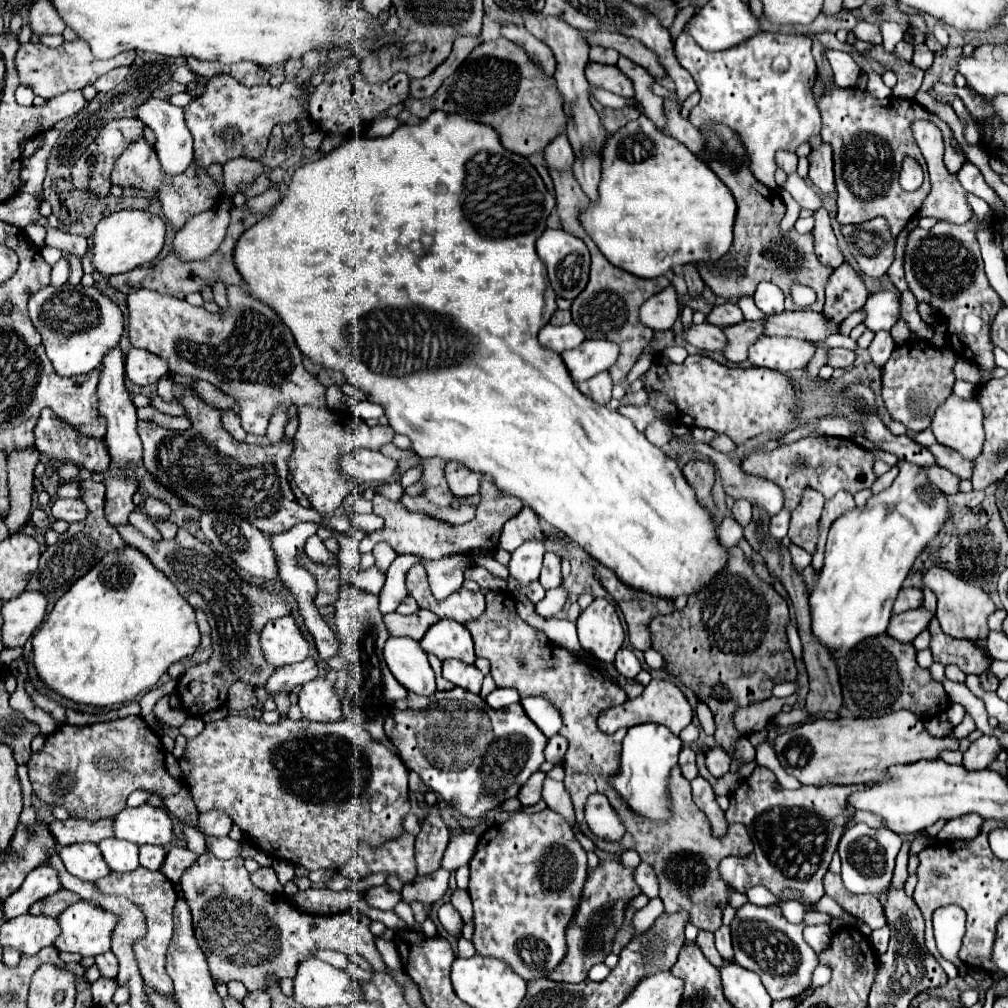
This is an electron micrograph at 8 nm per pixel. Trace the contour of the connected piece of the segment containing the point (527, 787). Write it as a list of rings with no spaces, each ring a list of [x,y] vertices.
[[[536,772],[528,778],[528,782],[520,788],[518,792],[518,800],[522,802],[522,806],[532,806],[542,798],[542,780],[544,780],[544,772]]]

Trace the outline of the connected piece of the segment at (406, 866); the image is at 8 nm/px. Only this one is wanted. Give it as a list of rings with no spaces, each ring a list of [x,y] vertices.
[[[405,831],[376,846],[368,842],[358,842],[356,856],[350,858],[338,872],[354,882],[376,872],[384,872],[386,876],[396,874],[402,884],[408,884],[416,878],[414,845],[415,836]]]

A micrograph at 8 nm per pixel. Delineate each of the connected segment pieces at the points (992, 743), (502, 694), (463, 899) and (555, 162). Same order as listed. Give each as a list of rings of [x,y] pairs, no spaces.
[[[980,736],[964,752],[966,770],[984,770],[984,768],[988,768],[990,762],[996,760],[1000,750],[1002,750],[1002,746],[1000,746],[996,736]]]
[[[496,688],[494,692],[488,694],[486,702],[490,708],[504,708],[514,702],[520,702],[520,694],[516,694],[516,690],[512,688]]]
[[[456,890],[456,892],[452,894],[452,900],[458,900],[458,902],[456,902],[456,908],[458,908],[464,924],[468,924],[468,922],[472,920],[472,902],[470,902],[470,898],[468,898],[468,892]]]
[[[560,134],[558,138],[554,138],[544,150],[544,160],[548,162],[548,166],[554,166],[554,168],[570,168],[572,158],[574,158],[574,152],[566,134]]]

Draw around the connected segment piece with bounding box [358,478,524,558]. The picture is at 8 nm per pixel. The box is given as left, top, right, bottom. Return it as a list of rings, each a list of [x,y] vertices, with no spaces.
[[[484,478],[480,484],[480,504],[476,508],[476,516],[462,526],[450,526],[438,520],[426,520],[424,514],[408,512],[402,502],[392,502],[380,494],[372,498],[372,504],[374,504],[374,514],[384,518],[384,528],[368,534],[359,543],[360,554],[372,552],[374,544],[386,540],[398,554],[416,554],[422,558],[442,558],[444,554],[468,552],[474,548],[496,550],[502,526],[524,508],[524,504],[518,498],[508,498],[506,494],[500,494],[500,490],[496,490],[494,482],[490,482],[488,478]]]

